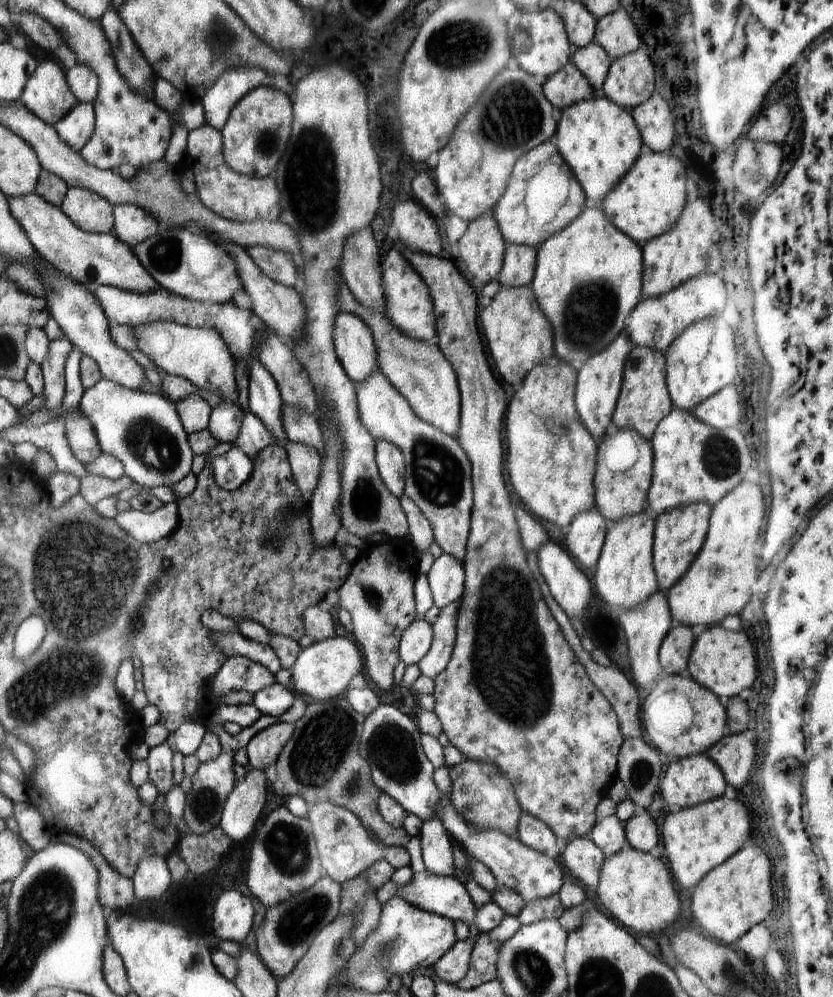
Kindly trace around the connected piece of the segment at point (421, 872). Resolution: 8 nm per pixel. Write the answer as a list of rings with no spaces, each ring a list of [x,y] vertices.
[[[418,834],[409,839],[405,850],[410,858],[409,866],[412,868],[412,873],[414,873],[412,882],[406,888],[403,887],[403,882],[399,883],[397,881],[385,883],[383,887],[379,887],[375,894],[381,905],[387,903],[395,895],[401,895],[413,907],[448,918],[454,923],[462,922],[468,927],[476,926],[478,931],[482,933],[492,930],[506,915],[493,901],[484,904],[482,908],[477,910],[468,894],[468,890],[465,888],[466,884],[459,882],[456,877],[442,877],[426,873],[422,859],[422,841]]]

